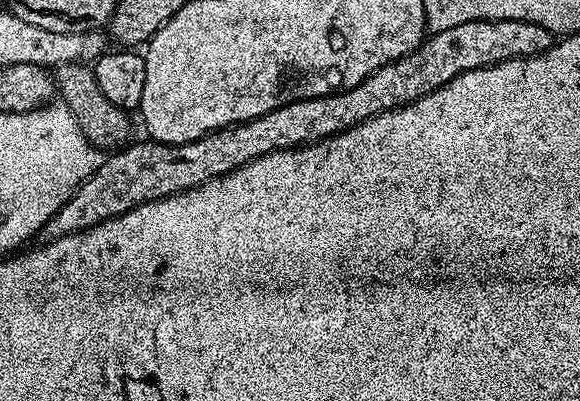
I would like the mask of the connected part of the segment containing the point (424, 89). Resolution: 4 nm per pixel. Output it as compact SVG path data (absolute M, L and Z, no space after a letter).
M467 21L446 31L425 36L420 46L402 59L383 65L358 87L342 89L325 97L286 103L258 119L216 129L202 139L167 145L143 139L137 145L128 143L119 151L105 156L100 165L78 187L70 200L43 227L45 238L65 237L94 227L111 217L122 215L147 201L157 201L175 193L198 187L215 177L233 173L238 167L283 149L299 149L325 137L346 131L366 119L391 109L400 109L412 101L430 95L438 87L450 83L458 75L487 65L497 65L515 57L533 57L554 44L554 35L538 23L529 21Z

